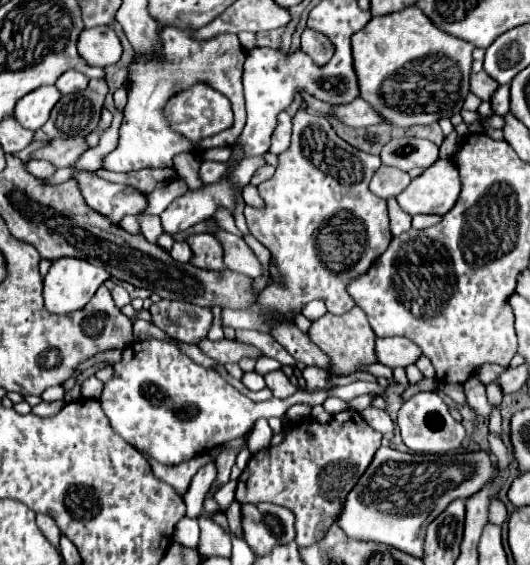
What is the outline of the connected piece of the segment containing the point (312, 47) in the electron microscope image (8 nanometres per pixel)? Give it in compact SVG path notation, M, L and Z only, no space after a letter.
M306 28L302 32L302 52L306 52L316 62L316 66L324 66L332 58L334 46L330 44L330 40L324 34L320 34L312 28Z

